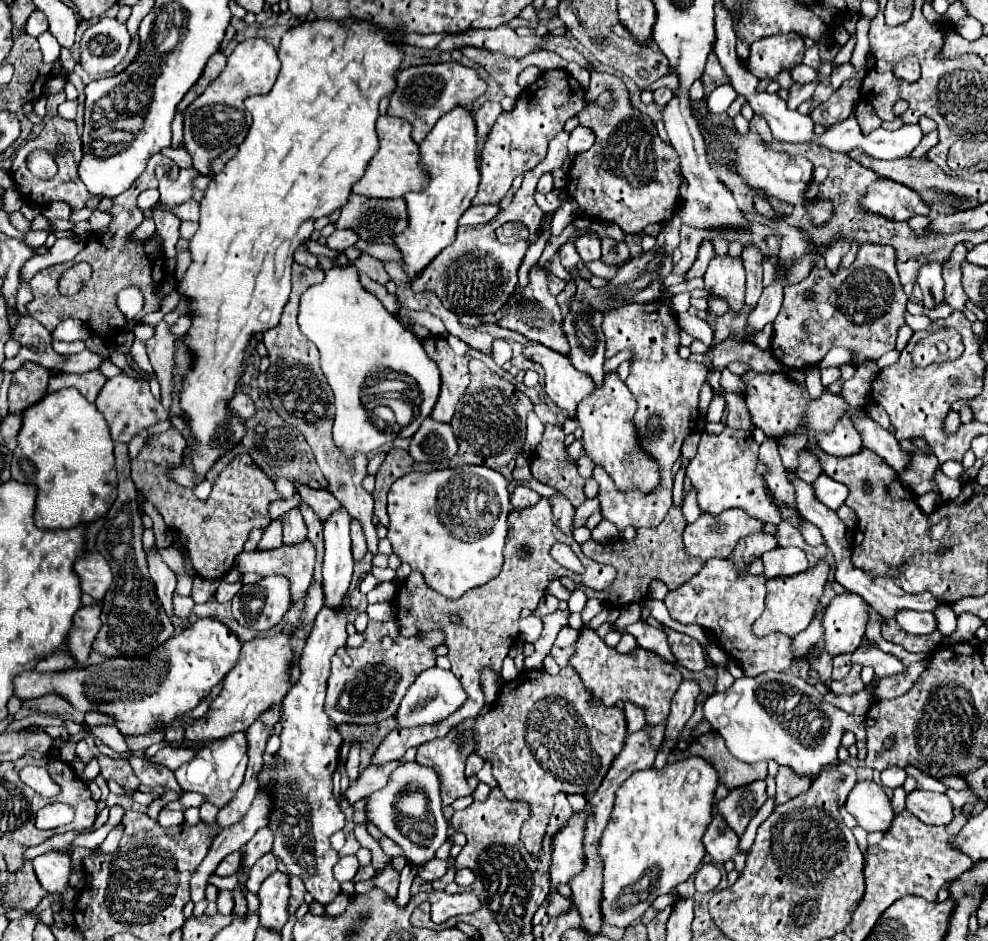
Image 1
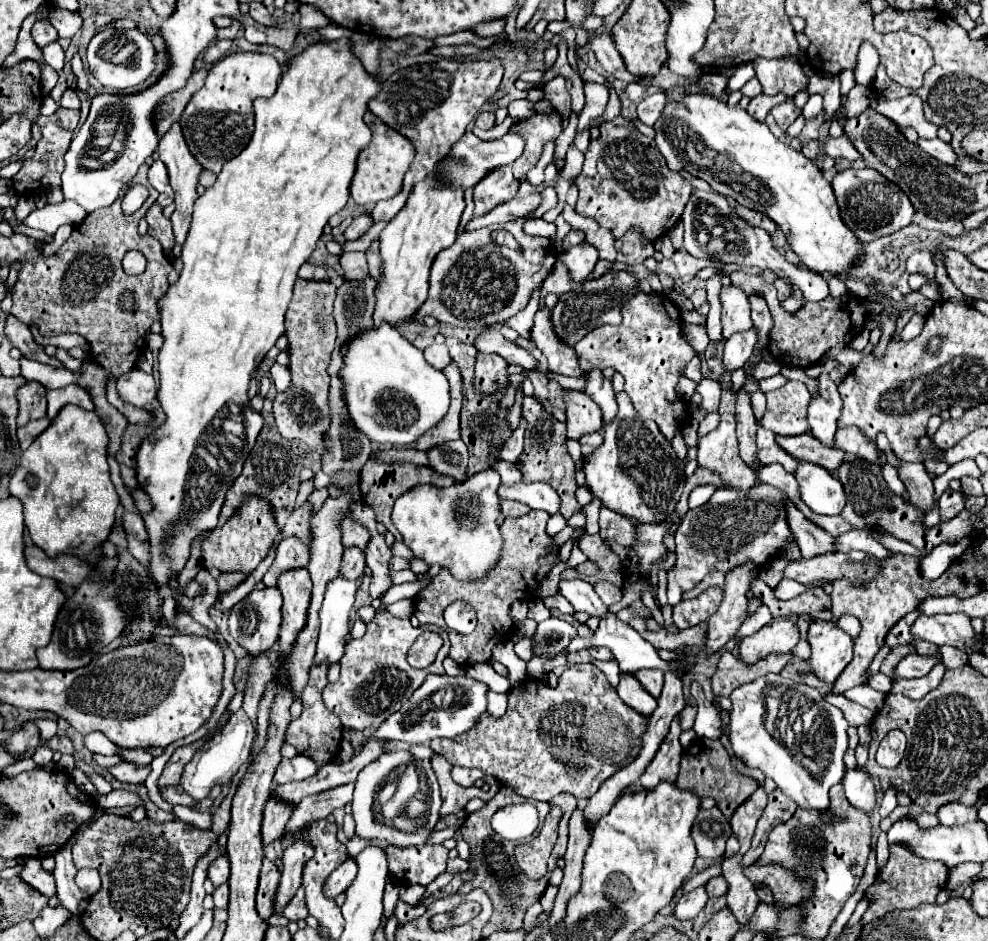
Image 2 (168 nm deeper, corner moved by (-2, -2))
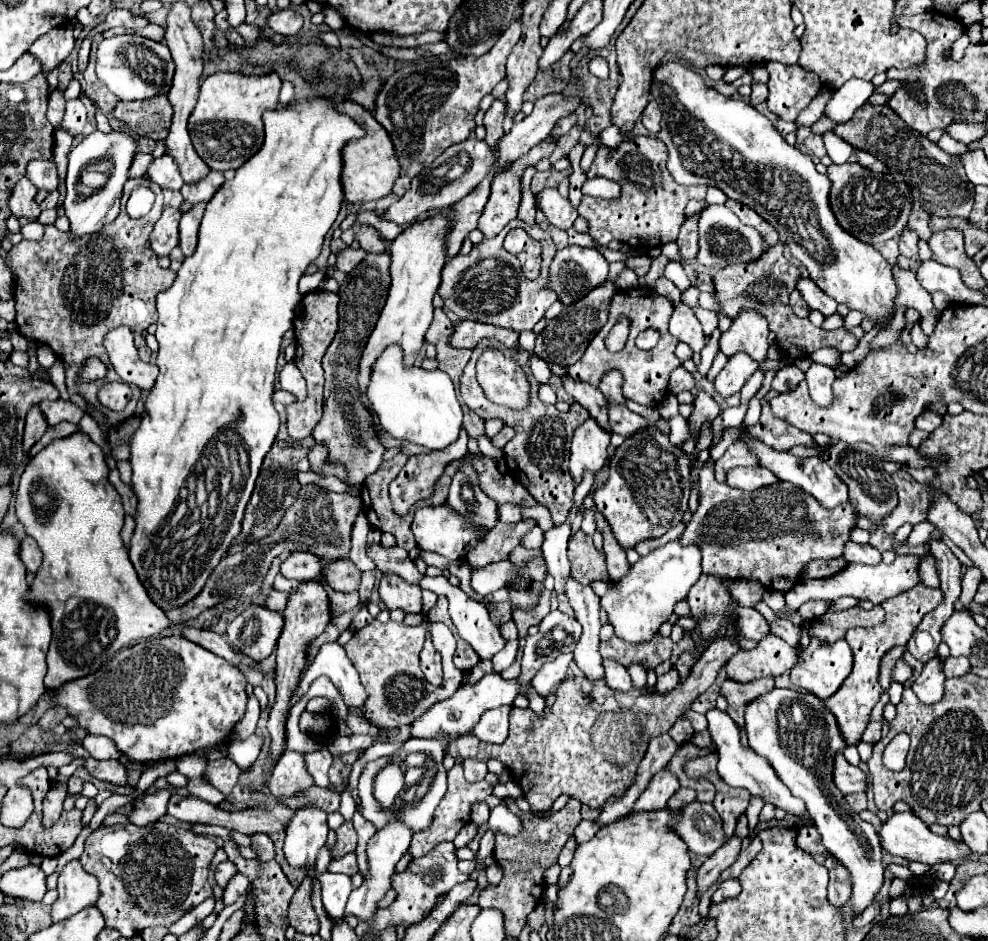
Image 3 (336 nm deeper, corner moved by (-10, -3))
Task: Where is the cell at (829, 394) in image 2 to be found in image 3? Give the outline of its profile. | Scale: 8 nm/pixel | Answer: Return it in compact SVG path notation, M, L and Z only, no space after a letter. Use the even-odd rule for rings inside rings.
M812 362L810 368L806 370L806 382L810 388L810 398L818 406L830 406L832 402L832 382L836 380L834 368L826 364Z

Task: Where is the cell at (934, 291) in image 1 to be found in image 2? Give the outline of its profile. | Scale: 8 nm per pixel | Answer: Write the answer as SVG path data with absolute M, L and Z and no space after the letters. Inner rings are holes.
M916 251L910 255L906 263L908 273L920 273L926 277L926 285L936 281L936 265L934 265L934 255L928 251Z

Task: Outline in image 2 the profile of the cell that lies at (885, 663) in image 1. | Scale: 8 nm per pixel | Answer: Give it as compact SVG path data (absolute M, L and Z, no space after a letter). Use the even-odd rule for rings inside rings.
M906 655L904 659L900 659L900 663L894 667L892 673L892 681L898 679L914 679L914 677L924 677L926 673L930 673L930 669L938 663L940 659L936 657L922 657L922 655Z

